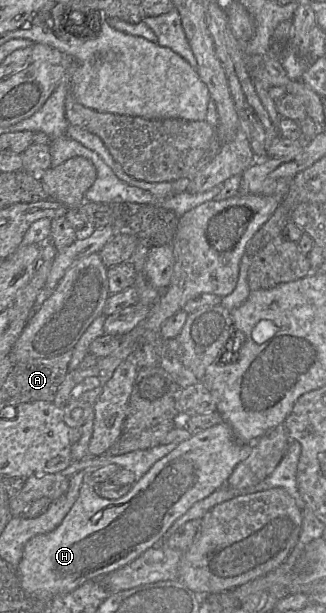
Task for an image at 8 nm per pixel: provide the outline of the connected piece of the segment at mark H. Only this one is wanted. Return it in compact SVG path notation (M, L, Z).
M226 422L193 433L140 476L131 490L119 499L100 496L95 490L96 483L91 478L92 470L86 472L80 494L60 525L49 533L34 536L25 544L22 558L16 567L21 588L31 596L52 597L74 591L87 581L101 579L128 565L156 546L173 523L195 503L226 485L235 467L252 452L253 444L240 442Z

